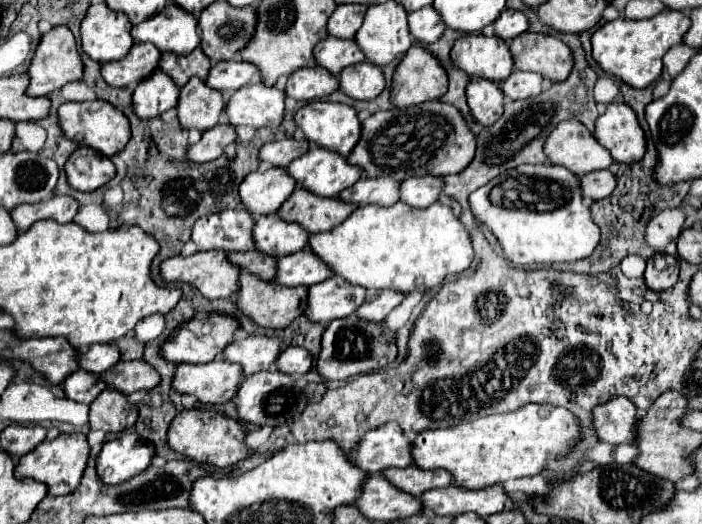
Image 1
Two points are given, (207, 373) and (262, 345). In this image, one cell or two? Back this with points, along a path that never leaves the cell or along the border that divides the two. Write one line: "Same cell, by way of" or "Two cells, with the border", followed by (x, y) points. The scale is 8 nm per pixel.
Two cells, with the border (220, 358), (223, 359), (223, 361), (233, 362), (235, 365), (239, 365), (239, 367), (242, 369), (243, 379)

